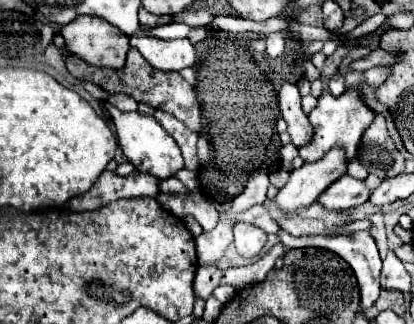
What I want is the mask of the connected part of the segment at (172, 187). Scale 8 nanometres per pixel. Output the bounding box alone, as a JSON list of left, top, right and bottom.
[159,178,191,196]

